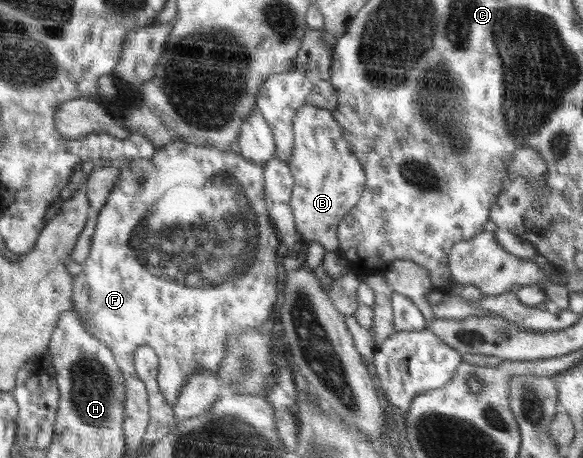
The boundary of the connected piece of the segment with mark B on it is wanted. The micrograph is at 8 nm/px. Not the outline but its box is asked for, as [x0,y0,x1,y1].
[287,105,365,252]

